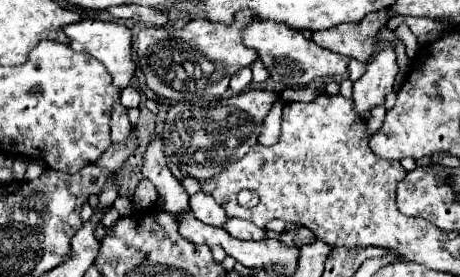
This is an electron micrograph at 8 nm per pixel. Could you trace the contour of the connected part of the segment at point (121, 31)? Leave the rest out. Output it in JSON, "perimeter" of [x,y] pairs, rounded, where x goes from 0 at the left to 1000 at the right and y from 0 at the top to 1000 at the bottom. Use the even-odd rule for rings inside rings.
{"perimeter":[[[180,69],[176,83],[159,83],[141,97],[141,126],[154,141],[154,170],[167,191],[193,191],[198,206],[207,206],[211,220],[220,220],[228,235],[228,249],[237,256],[241,285],[246,285],[246,314],[254,329],[267,329],[289,264],[293,264],[293,227],[285,206],[285,162],[289,162],[289,126],[285,105],[276,105],[263,83],[250,76],[220,76],[220,69]]]}

